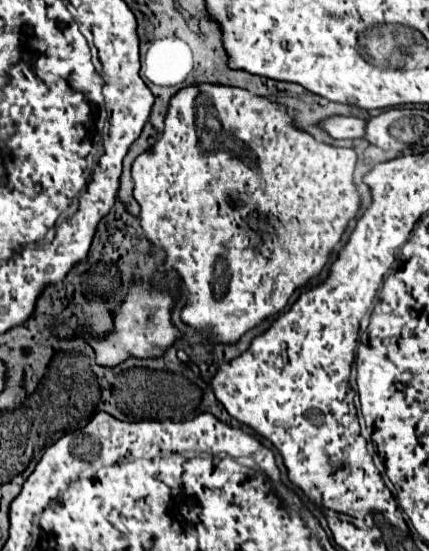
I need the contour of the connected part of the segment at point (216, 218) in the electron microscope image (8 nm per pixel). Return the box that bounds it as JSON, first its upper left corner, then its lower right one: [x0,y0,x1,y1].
[133,85,359,343]

